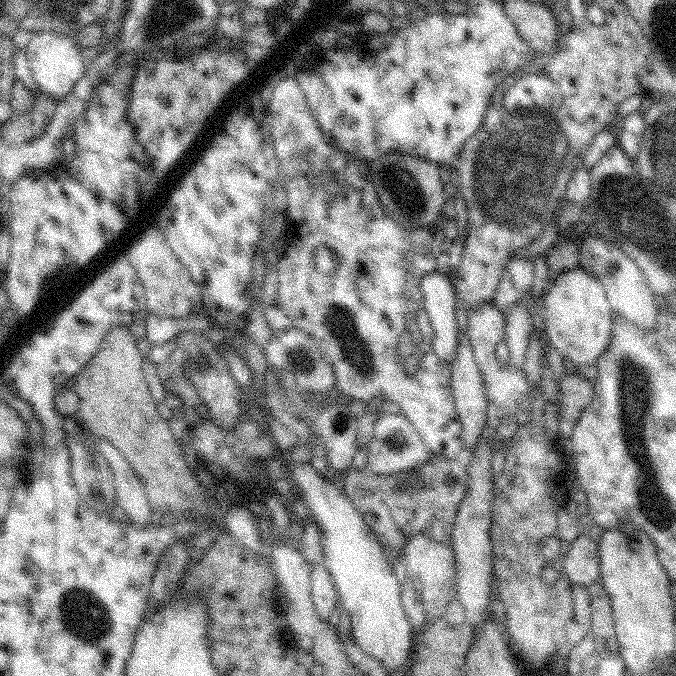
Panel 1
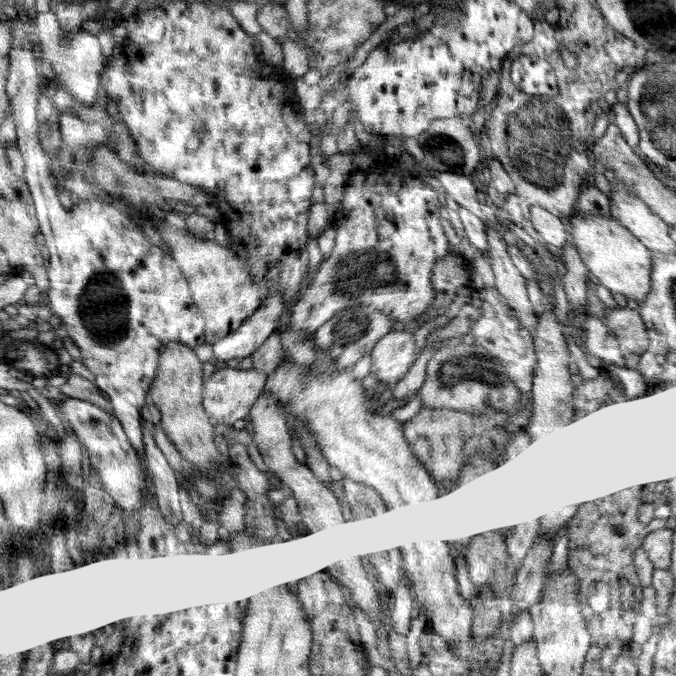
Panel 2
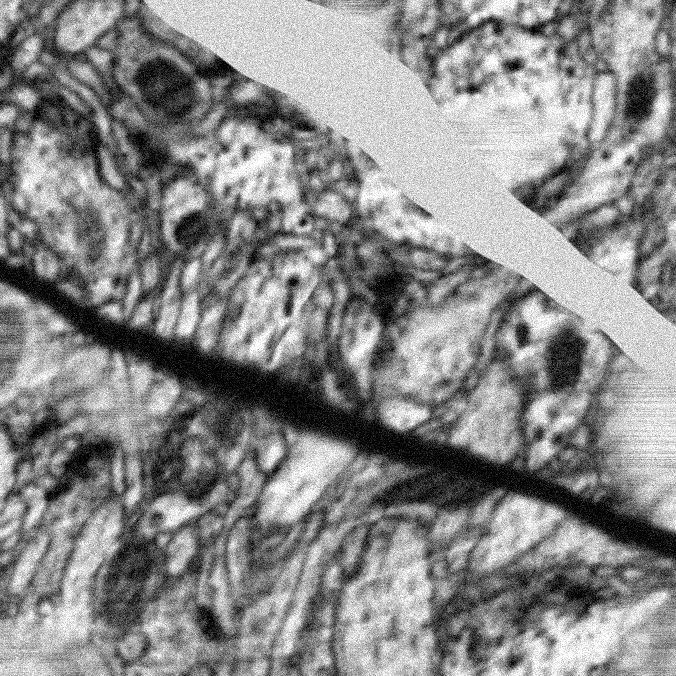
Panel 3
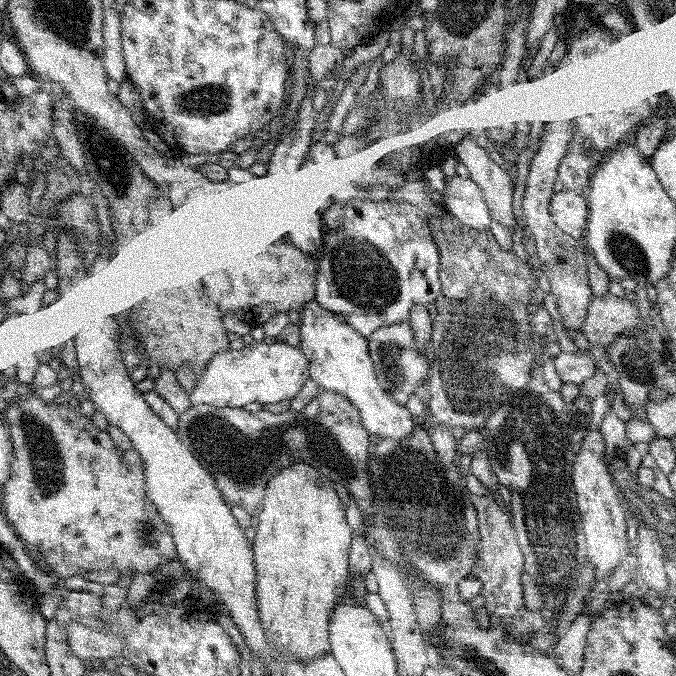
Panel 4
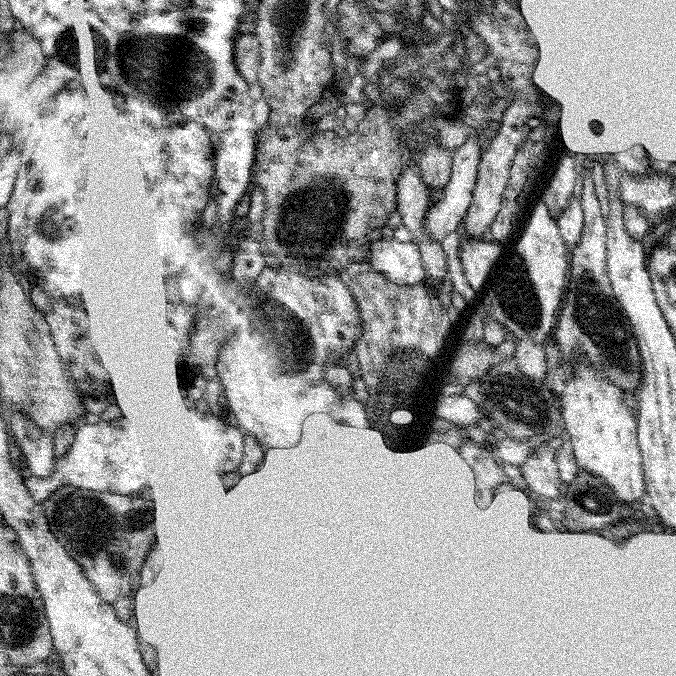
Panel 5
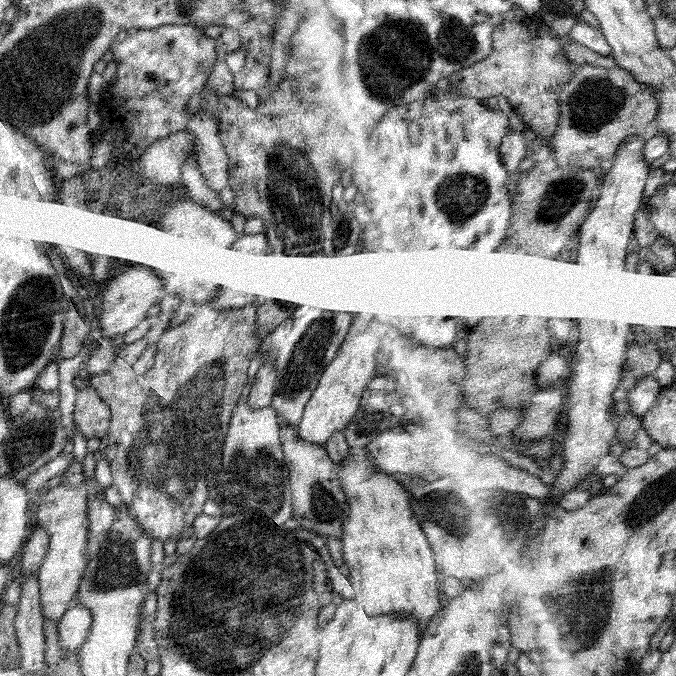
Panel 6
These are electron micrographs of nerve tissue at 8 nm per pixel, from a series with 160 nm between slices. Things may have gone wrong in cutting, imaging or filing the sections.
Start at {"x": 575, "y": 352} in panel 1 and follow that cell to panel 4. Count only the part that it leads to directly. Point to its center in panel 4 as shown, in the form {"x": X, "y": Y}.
{"x": 633, "y": 223}

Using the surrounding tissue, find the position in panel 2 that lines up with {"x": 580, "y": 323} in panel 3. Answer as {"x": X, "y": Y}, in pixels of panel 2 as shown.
{"x": 88, "y": 276}

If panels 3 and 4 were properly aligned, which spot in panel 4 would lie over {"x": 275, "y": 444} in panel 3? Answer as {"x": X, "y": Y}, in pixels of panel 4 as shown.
{"x": 421, "y": 403}

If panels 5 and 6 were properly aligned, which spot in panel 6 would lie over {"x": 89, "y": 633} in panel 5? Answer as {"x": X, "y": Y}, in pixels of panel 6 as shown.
{"x": 490, "y": 605}

